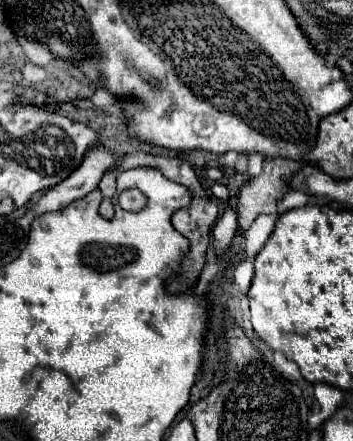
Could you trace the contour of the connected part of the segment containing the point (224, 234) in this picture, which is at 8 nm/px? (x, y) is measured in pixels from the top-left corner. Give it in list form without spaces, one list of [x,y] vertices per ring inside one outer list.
[[[226,209],[224,215],[218,219],[218,223],[214,225],[214,247],[216,247],[216,253],[222,253],[224,249],[228,249],[236,229],[238,229],[238,215],[236,215],[234,209]]]

